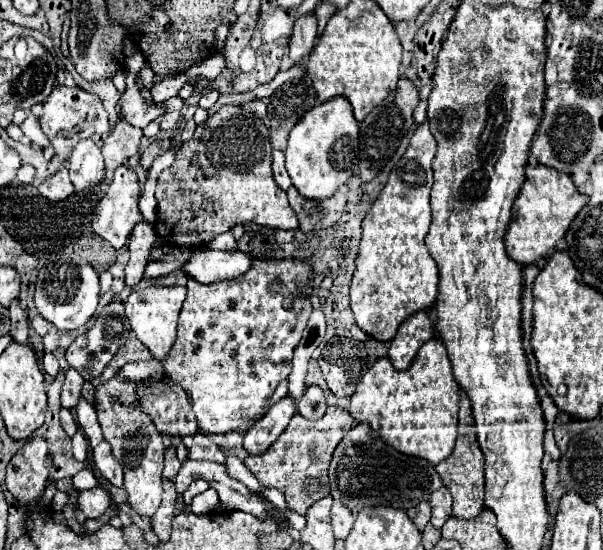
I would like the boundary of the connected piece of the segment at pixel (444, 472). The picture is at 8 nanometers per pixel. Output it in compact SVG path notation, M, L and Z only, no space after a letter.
M466 394L460 398L460 420L458 420L458 438L452 454L436 466L446 488L450 488L454 498L454 516L474 520L484 508L484 454L478 448L474 420L472 420L472 404Z

